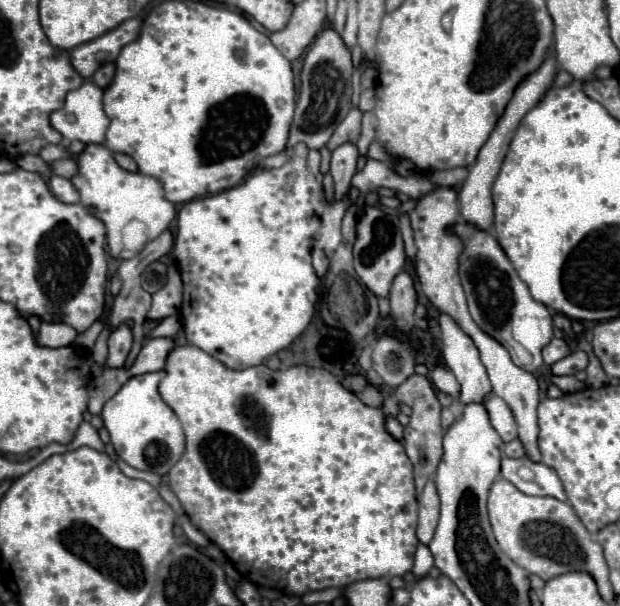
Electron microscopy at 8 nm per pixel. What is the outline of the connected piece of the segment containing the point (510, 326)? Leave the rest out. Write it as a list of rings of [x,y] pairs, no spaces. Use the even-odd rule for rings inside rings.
[[[464,220],[450,226],[448,232],[456,234],[464,244],[462,254],[458,258],[458,264],[460,264],[458,274],[460,274],[460,282],[468,300],[468,310],[474,322],[480,324],[480,328],[486,334],[496,338],[510,352],[516,366],[528,372],[540,370],[544,366],[540,352],[552,340],[550,310],[544,304],[532,300],[528,286],[518,278],[516,270],[512,268],[512,262],[508,260],[498,240],[490,232],[480,230],[478,226]],[[522,354],[528,358],[528,362],[522,360],[524,358]]]

